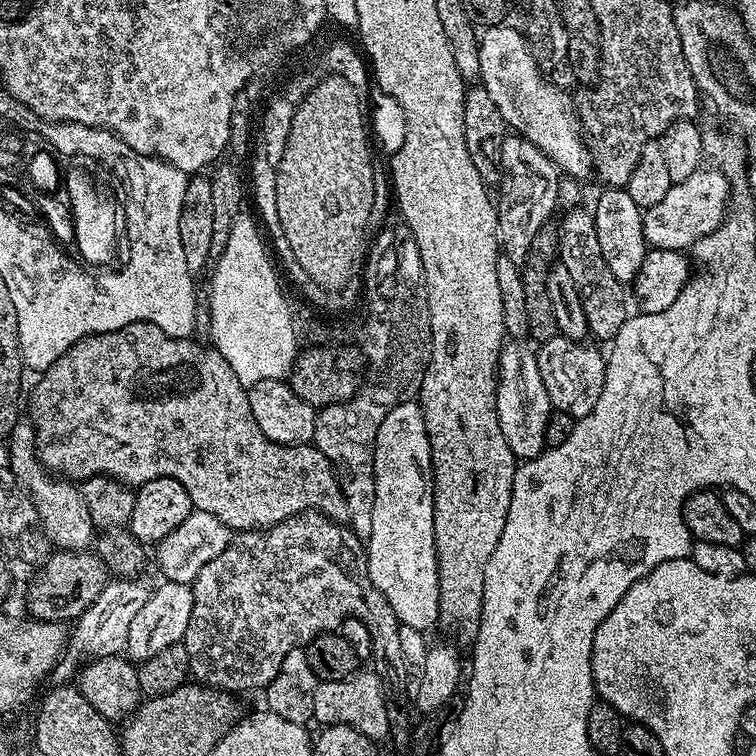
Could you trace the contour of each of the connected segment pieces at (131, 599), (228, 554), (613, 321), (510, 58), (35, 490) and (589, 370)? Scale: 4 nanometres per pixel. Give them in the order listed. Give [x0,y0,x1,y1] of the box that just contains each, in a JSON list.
[[54,578,150,682],[182,510,414,749],[558,208,630,341],[479,23,594,180],[6,418,94,551],[536,334,606,418]]

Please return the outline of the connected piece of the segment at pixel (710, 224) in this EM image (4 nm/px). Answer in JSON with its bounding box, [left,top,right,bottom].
[643,166,730,253]

